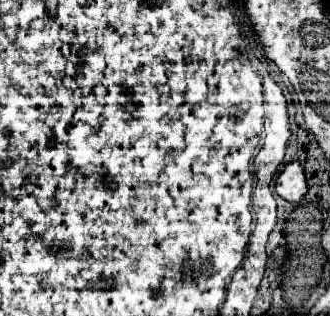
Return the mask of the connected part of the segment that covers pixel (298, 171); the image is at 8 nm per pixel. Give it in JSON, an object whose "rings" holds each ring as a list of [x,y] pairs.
{"rings":[[[291,162],[283,168],[283,172],[275,180],[275,190],[287,202],[293,202],[293,204],[303,202],[303,196],[307,194],[307,184],[299,162]]]}

